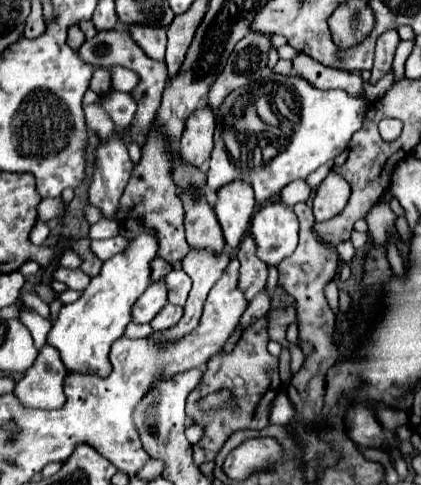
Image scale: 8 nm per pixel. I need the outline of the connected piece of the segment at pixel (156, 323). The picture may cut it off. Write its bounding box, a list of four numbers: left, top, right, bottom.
[150,303,184,333]

